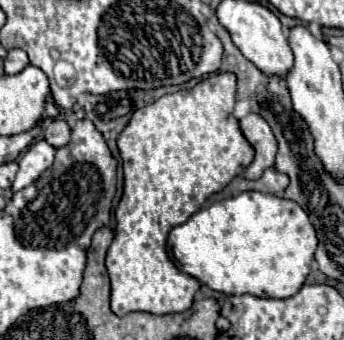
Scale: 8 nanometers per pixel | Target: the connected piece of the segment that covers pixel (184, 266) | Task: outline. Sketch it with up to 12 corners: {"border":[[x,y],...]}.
{"border":[[247,191],[167,239],[225,295],[287,299],[317,235],[289,199]]}

